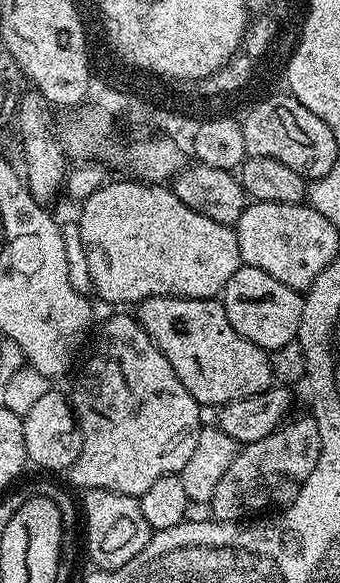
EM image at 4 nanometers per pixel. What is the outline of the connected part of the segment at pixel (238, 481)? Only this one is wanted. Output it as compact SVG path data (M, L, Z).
M309 416L293 418L291 417L283 422L268 436L264 436L264 440L245 443L239 449L238 455L232 460L232 464L228 464L224 476L220 476L208 503L208 509L214 513L211 515L217 521L242 522L243 520L250 520L258 516L253 516L253 514L258 514L261 510L270 510L273 506L285 508L289 506L292 500L296 500L304 480L308 480L308 476L312 476L312 468L316 468L316 460L320 460L320 432L316 428L314 418Z

